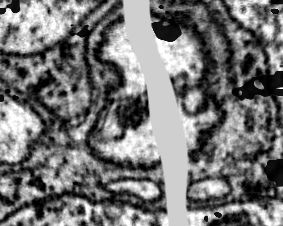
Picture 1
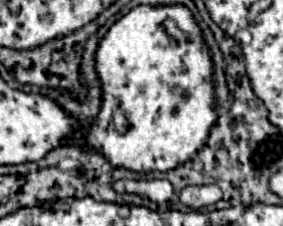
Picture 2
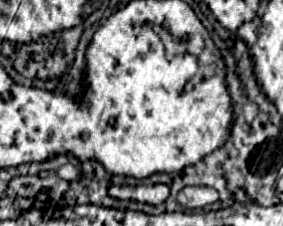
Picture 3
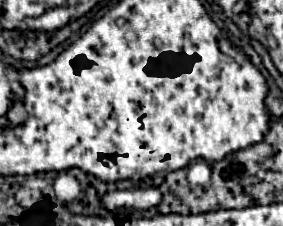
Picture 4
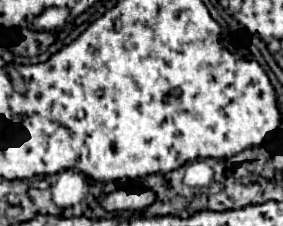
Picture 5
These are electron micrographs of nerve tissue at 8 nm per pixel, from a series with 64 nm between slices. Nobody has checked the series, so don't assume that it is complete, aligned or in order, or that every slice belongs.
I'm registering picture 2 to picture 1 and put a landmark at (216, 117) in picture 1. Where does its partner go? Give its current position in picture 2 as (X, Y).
(199, 120)

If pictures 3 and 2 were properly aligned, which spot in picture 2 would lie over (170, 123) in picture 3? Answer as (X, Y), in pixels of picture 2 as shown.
(168, 124)

